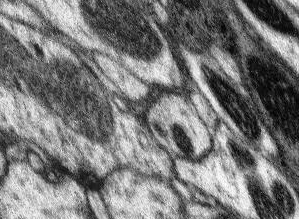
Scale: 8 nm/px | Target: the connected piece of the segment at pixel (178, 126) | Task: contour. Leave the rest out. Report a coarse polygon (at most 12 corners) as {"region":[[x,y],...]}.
{"region":[[158,93],[140,115],[170,157],[199,160],[210,135],[187,95]]}

